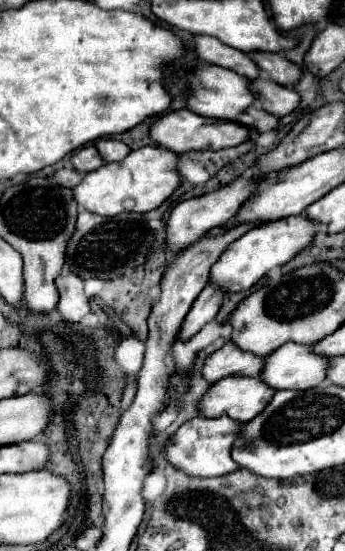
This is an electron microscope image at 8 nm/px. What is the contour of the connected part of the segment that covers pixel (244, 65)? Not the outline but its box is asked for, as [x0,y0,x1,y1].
[196,36,260,80]

